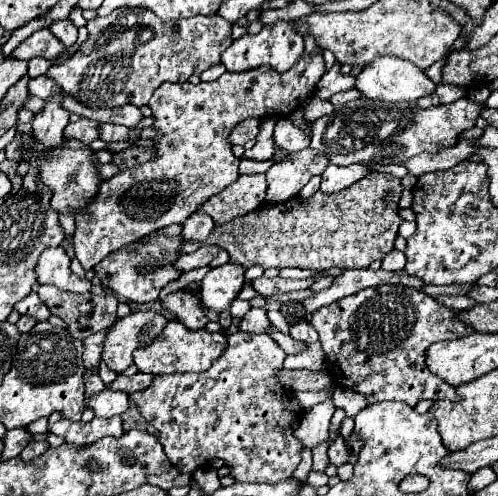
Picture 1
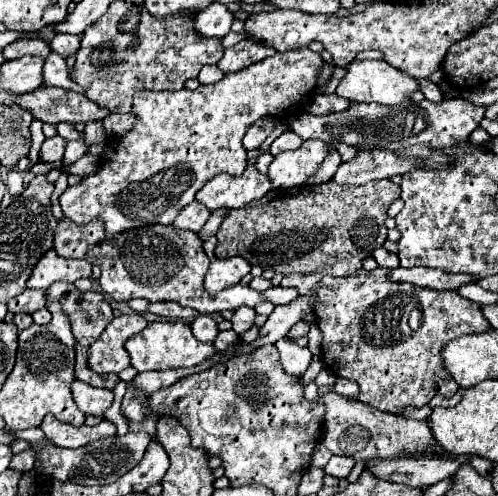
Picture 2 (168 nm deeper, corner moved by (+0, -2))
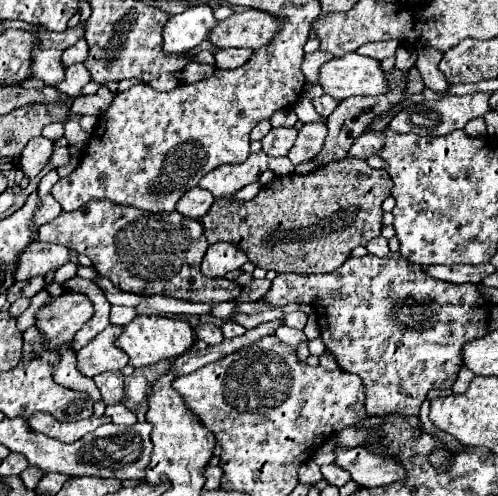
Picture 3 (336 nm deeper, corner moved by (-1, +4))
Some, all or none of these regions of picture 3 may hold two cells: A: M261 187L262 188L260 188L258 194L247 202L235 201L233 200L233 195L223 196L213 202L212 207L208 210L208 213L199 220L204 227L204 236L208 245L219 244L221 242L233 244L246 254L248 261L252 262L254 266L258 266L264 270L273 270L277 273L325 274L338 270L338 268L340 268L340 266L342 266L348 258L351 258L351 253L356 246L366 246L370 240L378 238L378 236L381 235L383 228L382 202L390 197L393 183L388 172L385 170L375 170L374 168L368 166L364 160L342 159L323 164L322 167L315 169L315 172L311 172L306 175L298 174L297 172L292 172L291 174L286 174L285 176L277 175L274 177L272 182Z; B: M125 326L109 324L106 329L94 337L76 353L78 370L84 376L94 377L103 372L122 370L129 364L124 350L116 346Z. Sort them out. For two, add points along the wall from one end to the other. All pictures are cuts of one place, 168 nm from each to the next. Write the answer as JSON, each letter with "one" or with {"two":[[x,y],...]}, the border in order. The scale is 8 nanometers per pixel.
{"A":"one","B":"one"}

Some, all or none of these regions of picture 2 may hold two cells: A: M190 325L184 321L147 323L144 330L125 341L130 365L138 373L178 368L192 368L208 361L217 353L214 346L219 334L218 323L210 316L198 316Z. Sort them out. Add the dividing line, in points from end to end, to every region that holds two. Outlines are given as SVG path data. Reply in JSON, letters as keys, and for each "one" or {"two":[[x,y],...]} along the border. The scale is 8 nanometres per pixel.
{"A":{"two":[[190,325],[191,333],[198,341],[212,343]]}}

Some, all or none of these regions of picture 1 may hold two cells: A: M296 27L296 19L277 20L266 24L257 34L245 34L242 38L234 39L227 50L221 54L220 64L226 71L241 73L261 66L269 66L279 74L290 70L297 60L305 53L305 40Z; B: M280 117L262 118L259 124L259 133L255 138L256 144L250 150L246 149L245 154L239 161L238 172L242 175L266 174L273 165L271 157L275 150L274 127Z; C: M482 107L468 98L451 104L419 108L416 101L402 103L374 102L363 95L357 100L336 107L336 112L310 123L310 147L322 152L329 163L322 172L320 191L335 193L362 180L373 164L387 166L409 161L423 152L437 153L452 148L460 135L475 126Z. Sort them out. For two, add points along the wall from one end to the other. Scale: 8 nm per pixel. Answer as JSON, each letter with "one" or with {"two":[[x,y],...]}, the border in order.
{"A":"one","B":{"two":[[242,158],[256,159],[270,160]]},"C":{"two":[[330,163],[341,166],[361,163],[367,171]]}}

